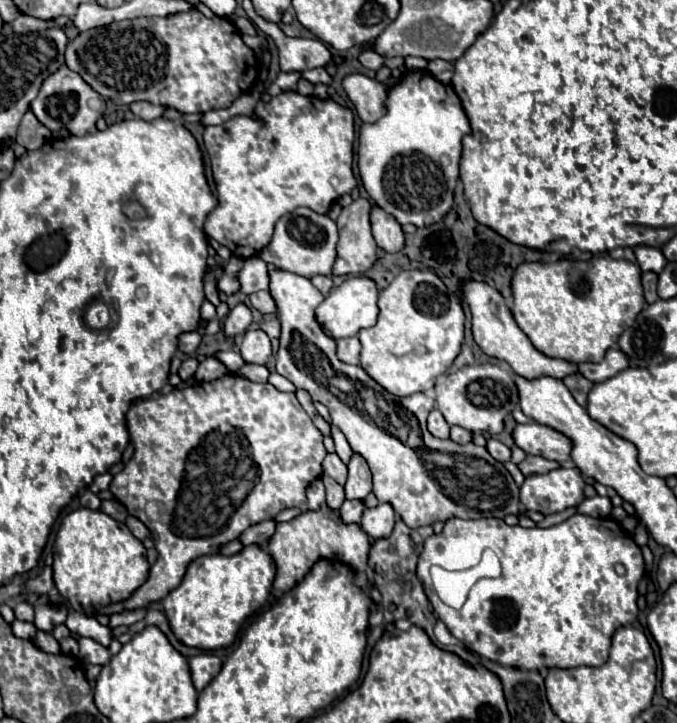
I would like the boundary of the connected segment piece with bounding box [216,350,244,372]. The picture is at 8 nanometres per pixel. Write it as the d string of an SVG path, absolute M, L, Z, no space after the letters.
M228 350L228 352L218 352L216 356L218 356L232 372L236 372L236 370L244 364L244 360L240 358L240 354L238 354L238 352L232 352L232 350Z

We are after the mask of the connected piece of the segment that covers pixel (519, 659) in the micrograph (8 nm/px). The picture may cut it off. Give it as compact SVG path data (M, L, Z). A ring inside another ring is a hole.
M574 514L572 518L564 520L562 524L556 524L556 526L550 526L550 528L522 528L522 526L508 526L504 520L500 518L480 518L480 520L460 520L460 518L450 518L446 524L444 524L444 530L442 534L438 536L430 536L426 538L424 542L424 550L420 554L420 560L418 560L418 578L422 580L424 584L424 590L426 590L426 596L428 600L432 602L434 606L434 612L438 614L438 618L448 626L448 630L452 632L454 638L458 638L468 650L472 650L474 654L482 656L482 658L488 658L492 662L498 662L502 666L512 666L512 668L522 668L522 670L538 670L542 666L546 668L576 668L576 666L602 666L606 660L608 660L608 650L610 650L610 642L612 642L612 636L616 632L616 628L624 626L624 624L630 624L636 620L636 614L638 614L638 606L636 606L636 598L638 598L638 582L644 574L644 558L642 558L642 552L638 548L638 544L632 540L632 536L620 528L614 520L610 518L592 518L592 516L586 516L586 514ZM486 548L492 548L496 552L496 556L500 558L500 564L502 564L502 576L498 580L488 580L488 582L478 582L466 604L456 612L454 608L446 606L438 594L434 592L434 586L430 582L430 566L432 564L440 564L442 568L446 570L462 570L462 568L470 568L472 564L478 564L480 558L482 558L482 552Z

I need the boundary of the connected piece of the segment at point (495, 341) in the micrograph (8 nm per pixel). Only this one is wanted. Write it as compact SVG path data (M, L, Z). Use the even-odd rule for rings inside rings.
M460 280L460 292L462 292L462 300L470 306L472 312L472 334L476 344L480 346L480 350L488 356L494 356L498 360L504 360L510 364L512 372L526 378L526 380L536 380L536 378L566 378L570 374L578 374L578 366L566 360L556 360L556 358L548 358L542 352L538 352L532 342L528 340L528 336L516 326L512 312L506 306L504 296L488 286L486 282L476 282L476 280Z

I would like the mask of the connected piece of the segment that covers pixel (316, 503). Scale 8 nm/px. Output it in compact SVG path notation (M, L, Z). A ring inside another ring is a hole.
M316 478L316 480L308 486L308 508L318 510L324 502L326 502L324 482L322 482L322 478Z

